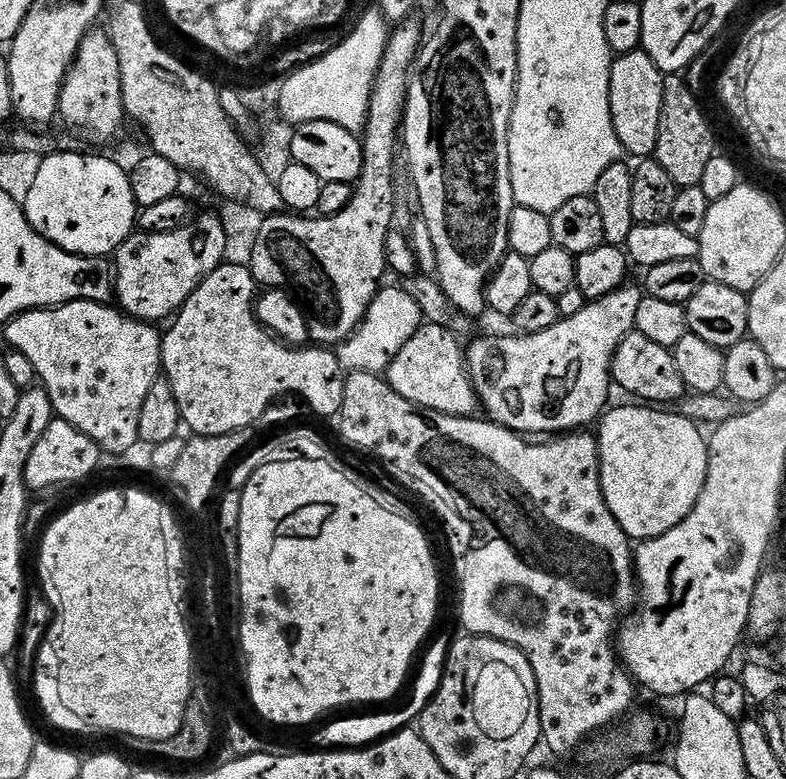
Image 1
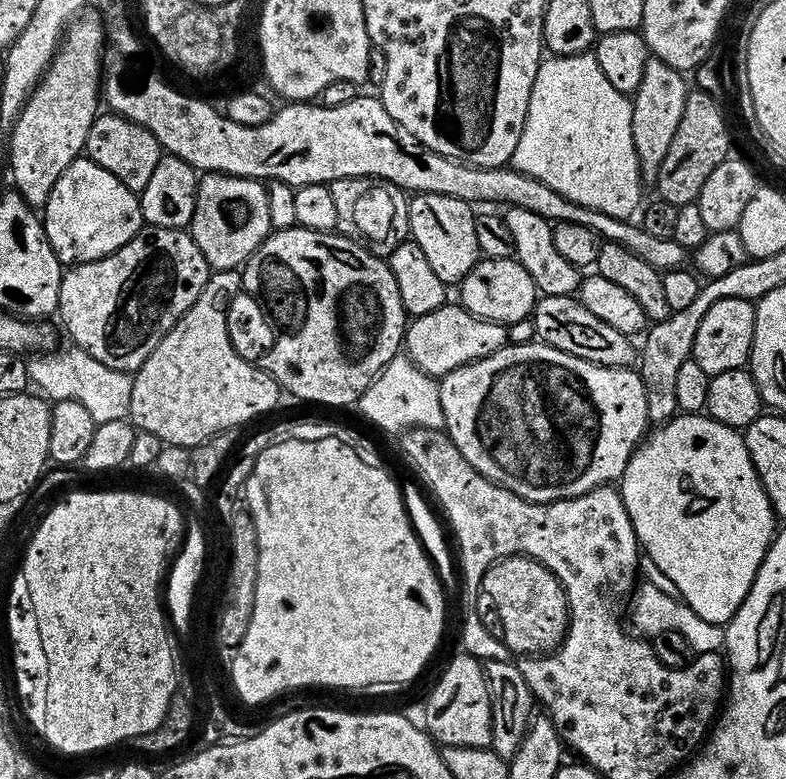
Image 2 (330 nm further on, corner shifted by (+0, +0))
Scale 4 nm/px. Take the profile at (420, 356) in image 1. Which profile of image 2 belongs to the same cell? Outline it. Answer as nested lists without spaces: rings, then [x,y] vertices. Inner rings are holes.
[[[533,342],[531,344],[505,344],[502,350],[482,358],[478,362],[470,362],[466,366],[458,366],[458,370],[450,370],[450,374],[439,377],[442,414],[444,415],[443,431],[458,446],[462,458],[481,472],[487,480],[493,480],[506,490],[518,494],[524,500],[533,500],[545,504],[551,500],[565,500],[586,494],[601,486],[611,485],[623,476],[628,459],[636,449],[650,421],[646,414],[646,390],[642,386],[639,371],[627,368],[611,368],[601,364],[591,364],[582,358],[574,358],[574,354],[566,354],[549,344]]]

